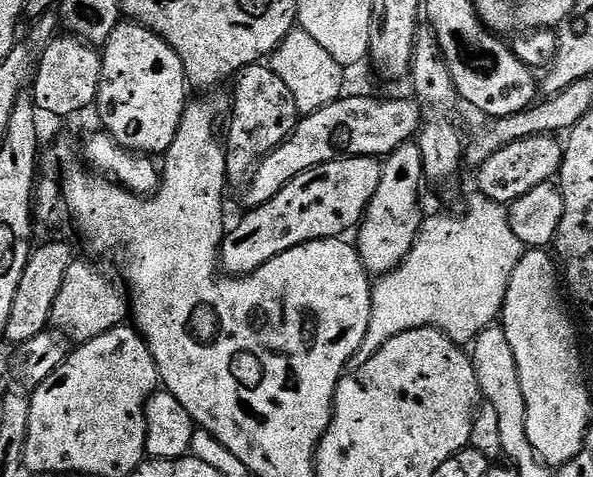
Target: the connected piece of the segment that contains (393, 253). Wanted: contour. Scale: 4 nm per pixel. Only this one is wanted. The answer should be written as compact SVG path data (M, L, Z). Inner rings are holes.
M415 140L407 141L383 158L378 191L374 191L374 199L364 210L364 220L358 226L360 238L354 241L366 271L373 278L385 277L403 263L406 255L410 255L420 230L420 184L425 181L422 151Z

